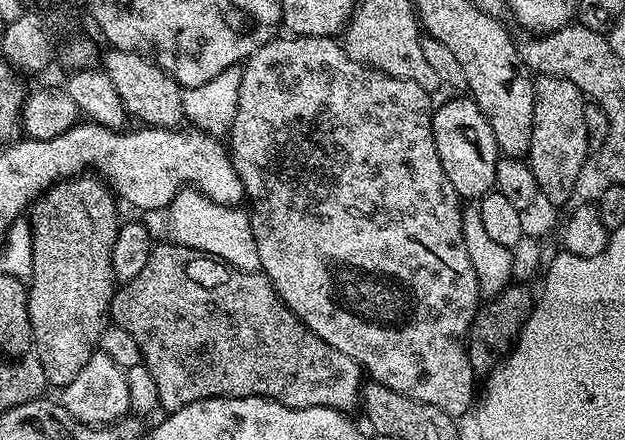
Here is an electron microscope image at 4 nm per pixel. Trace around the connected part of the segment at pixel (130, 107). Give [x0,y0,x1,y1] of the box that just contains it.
[104,50,183,128]

